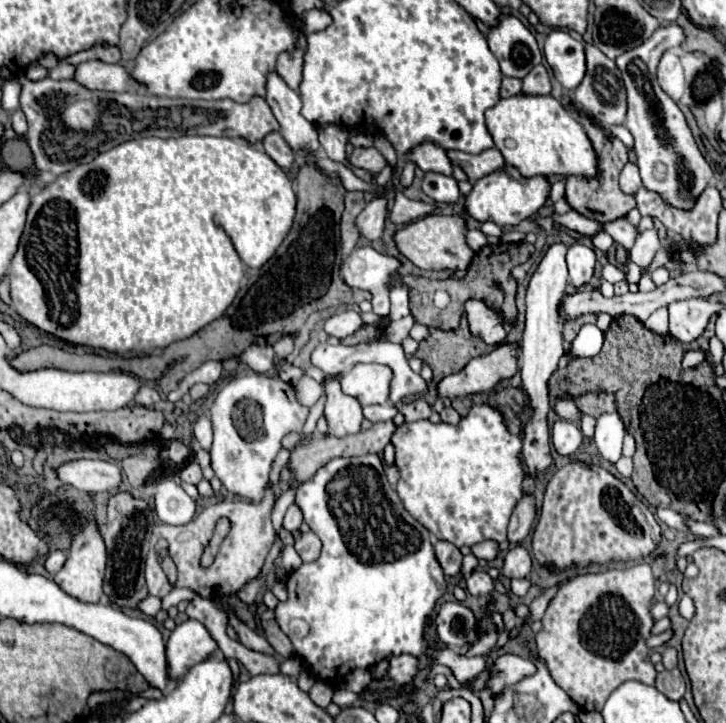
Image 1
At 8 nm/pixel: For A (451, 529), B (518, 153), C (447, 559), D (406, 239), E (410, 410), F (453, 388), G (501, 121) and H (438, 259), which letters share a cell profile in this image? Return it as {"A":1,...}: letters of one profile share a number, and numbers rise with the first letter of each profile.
{"A":1,"B":2,"C":3,"D":4,"E":5,"F":6,"G":2,"H":4}

